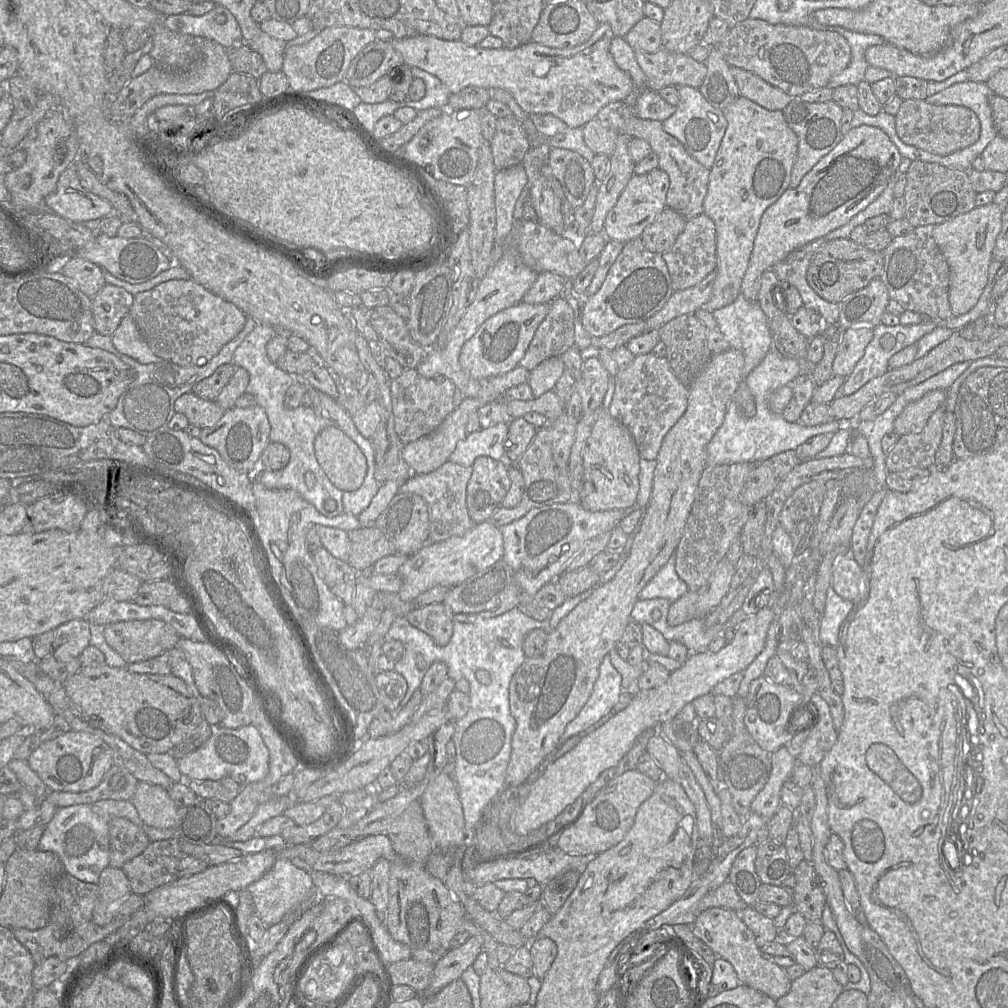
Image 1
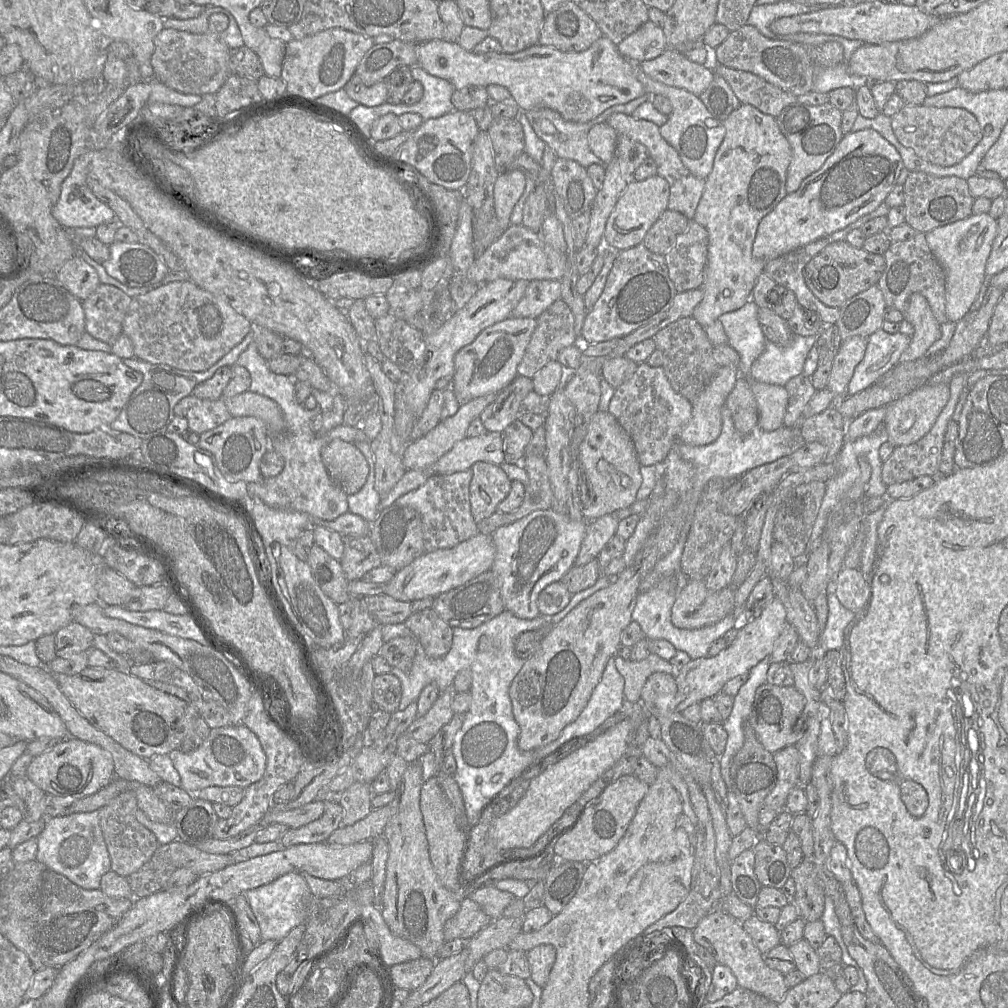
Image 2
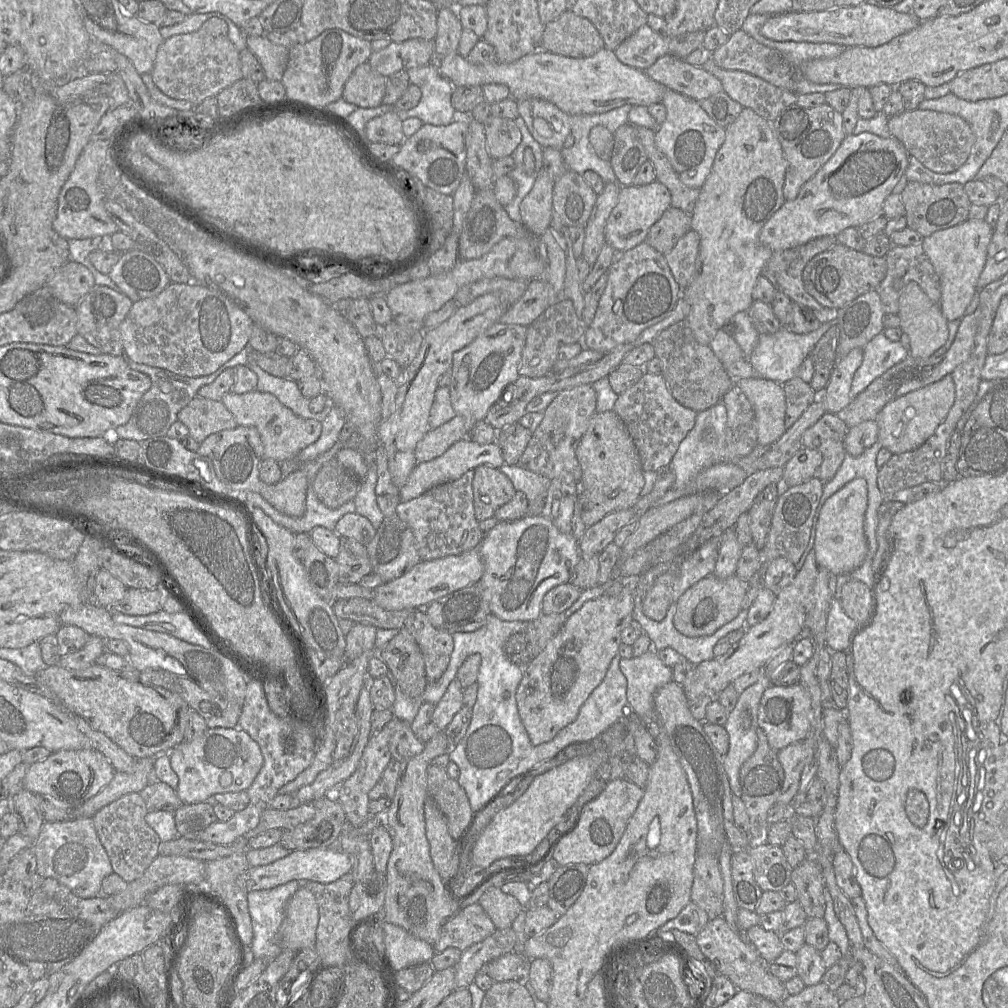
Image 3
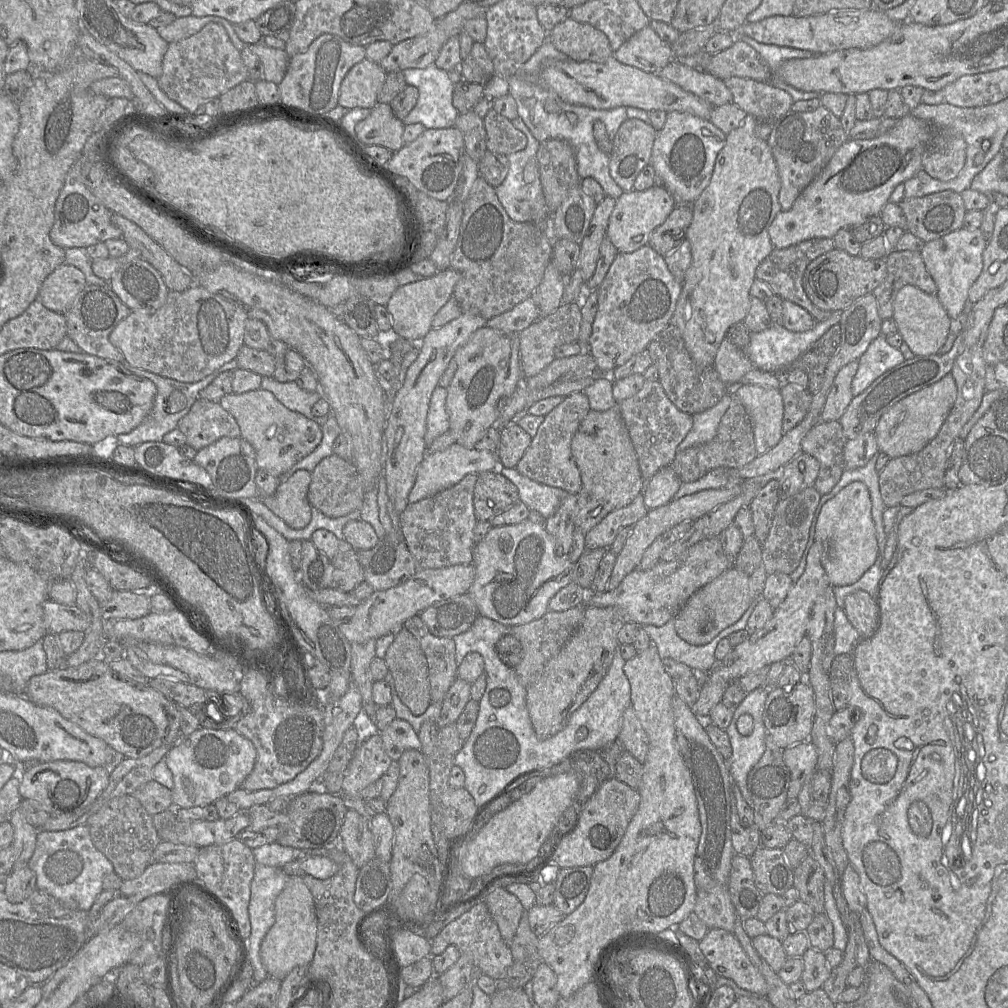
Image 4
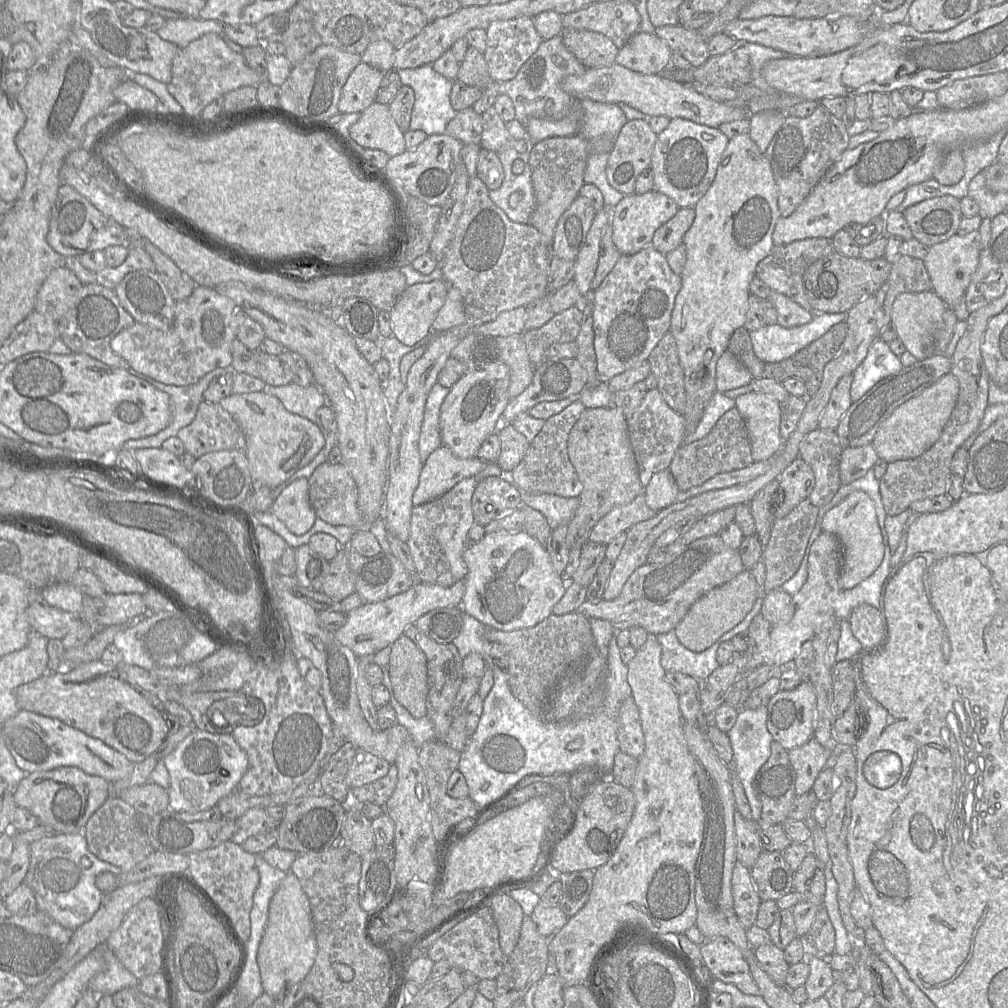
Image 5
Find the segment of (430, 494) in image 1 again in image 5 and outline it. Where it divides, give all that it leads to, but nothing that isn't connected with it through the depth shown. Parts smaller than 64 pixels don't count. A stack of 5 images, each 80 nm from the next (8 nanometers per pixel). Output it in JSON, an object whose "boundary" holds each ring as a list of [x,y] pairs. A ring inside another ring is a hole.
{"boundary":[[[475,477],[465,478],[442,496],[413,506],[410,534],[406,543],[413,558],[418,581],[450,587],[467,576],[468,568],[463,560],[463,553],[467,534],[475,523],[471,501],[476,485]]]}

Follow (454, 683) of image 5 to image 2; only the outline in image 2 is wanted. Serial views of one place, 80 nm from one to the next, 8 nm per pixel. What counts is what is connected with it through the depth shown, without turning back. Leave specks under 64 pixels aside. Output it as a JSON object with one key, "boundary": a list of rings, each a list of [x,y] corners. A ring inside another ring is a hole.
{"boundary":[[[432,608],[410,615],[404,622],[426,655],[432,659],[445,656],[452,645],[453,628]]]}

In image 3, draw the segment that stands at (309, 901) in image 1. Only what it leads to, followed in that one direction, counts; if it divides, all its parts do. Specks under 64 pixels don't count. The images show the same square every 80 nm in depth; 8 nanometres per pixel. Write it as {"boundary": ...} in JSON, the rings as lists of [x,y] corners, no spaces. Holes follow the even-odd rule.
{"boundary":[[[291,880],[271,889],[248,892],[248,908],[252,921],[253,940],[250,946],[254,959],[274,960],[281,952],[279,929],[285,908],[301,883]]]}

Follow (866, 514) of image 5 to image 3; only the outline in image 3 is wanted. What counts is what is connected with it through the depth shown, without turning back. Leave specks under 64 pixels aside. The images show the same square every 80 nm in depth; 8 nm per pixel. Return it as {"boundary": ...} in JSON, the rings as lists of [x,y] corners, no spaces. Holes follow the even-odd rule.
{"boundary":[[[856,478],[844,485],[824,504],[817,524],[813,550],[819,568],[825,568],[835,575],[842,575],[857,569],[867,554],[867,539],[864,532],[864,518],[868,505],[868,488],[864,478]]]}

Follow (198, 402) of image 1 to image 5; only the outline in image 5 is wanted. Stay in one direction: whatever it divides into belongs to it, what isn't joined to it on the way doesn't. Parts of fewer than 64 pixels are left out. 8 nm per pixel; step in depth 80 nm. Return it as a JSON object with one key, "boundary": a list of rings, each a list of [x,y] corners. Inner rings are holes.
{"boundary":[[[203,400],[193,421],[177,434],[186,452],[196,459],[221,450],[246,452],[245,436],[232,416],[219,403]]]}

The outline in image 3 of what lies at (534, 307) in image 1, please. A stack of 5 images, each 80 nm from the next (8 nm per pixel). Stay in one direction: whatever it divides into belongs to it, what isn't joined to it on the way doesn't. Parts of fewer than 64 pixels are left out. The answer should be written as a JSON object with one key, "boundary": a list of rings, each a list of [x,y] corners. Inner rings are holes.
{"boundary":[[[497,322],[472,343],[453,354],[450,400],[456,415],[464,418],[468,434],[477,422],[484,420],[489,408],[498,400],[505,388],[520,376],[518,366],[526,333],[526,326]]]}

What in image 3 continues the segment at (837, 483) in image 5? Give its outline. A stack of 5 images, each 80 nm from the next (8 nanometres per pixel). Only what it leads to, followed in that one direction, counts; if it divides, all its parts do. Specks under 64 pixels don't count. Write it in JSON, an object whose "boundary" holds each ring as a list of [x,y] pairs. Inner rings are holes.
{"boundary":[[[826,412],[813,426],[808,428],[802,435],[802,447],[818,450],[823,457],[823,461],[818,468],[816,476],[823,483],[830,481],[835,476],[844,460],[844,457],[846,455],[844,448],[844,439],[846,437],[848,428],[849,427],[846,425],[841,415]]]}

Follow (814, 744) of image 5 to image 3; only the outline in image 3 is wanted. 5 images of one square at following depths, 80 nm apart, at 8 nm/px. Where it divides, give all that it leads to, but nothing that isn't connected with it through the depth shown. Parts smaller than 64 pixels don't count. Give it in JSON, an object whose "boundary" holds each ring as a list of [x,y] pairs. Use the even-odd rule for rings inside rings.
{"boundary":[[[800,741],[779,750],[777,755],[785,774],[784,785],[777,803],[791,804],[799,792],[801,774],[813,755],[813,749]]]}

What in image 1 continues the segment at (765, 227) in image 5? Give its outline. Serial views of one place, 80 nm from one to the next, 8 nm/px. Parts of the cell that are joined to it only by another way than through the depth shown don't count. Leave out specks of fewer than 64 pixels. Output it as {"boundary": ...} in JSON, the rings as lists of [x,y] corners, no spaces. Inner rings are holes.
{"boundary":[[[739,96],[722,112],[727,121],[727,128],[710,168],[707,194],[703,202],[703,214],[714,222],[716,231],[716,278],[711,298],[702,307],[711,313],[731,304],[740,294],[762,214],[789,187],[798,151],[798,137],[788,126],[781,110],[768,110],[748,98]]]}

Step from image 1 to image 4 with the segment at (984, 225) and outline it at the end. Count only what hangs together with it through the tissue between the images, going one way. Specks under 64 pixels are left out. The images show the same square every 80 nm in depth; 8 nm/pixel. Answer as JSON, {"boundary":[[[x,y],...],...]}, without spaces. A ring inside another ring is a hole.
{"boundary":[[[962,227],[923,246],[921,255],[925,267],[936,283],[937,297],[951,319],[963,312],[969,289],[982,271],[982,255],[987,243],[980,228]]]}

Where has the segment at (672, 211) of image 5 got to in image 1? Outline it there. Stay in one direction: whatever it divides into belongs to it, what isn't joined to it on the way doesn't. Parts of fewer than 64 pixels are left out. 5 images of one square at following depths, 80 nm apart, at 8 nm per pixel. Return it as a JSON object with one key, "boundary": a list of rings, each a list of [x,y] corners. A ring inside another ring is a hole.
{"boundary":[[[659,167],[643,175],[634,174],[605,218],[603,233],[607,239],[625,244],[640,238],[644,229],[665,209],[669,185],[668,174]]]}

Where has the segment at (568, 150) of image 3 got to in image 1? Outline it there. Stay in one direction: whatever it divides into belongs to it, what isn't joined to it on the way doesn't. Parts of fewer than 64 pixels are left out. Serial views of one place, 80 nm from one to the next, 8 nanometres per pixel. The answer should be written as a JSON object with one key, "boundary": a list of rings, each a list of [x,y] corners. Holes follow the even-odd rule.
{"boundary":[[[529,114],[529,117],[542,134],[544,144],[577,152],[591,163],[596,154],[585,144],[582,128],[568,127],[551,114]]]}

